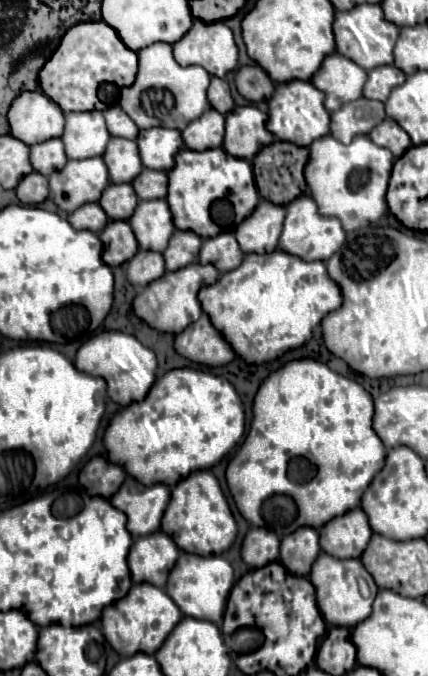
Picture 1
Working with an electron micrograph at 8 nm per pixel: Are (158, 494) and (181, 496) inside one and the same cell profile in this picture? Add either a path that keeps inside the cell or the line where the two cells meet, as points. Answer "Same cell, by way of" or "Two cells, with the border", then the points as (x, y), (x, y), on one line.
Two cells, with the border (161, 531), (161, 521), (163, 518), (163, 513), (166, 511), (167, 505), (169, 504), (171, 498), (171, 489)

